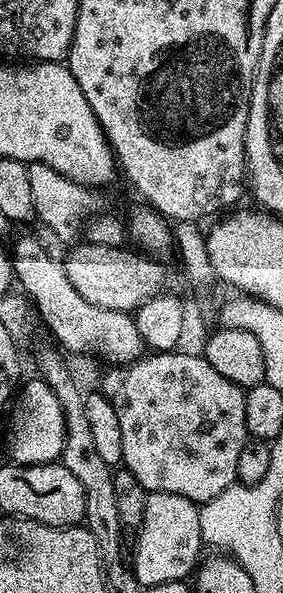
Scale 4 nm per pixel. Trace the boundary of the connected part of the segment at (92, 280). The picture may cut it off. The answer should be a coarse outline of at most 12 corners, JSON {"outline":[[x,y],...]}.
{"outline":[[125,246],[64,255],[72,289],[134,313],[167,290],[166,267]]}

